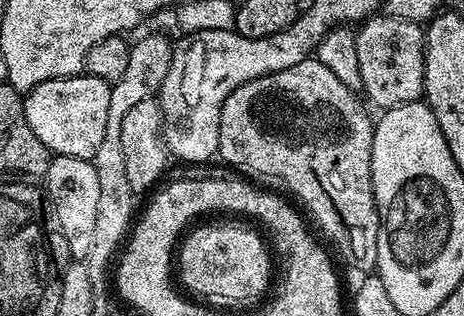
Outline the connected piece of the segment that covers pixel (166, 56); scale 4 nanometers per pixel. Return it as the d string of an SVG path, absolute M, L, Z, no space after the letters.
M150 33L147 37L140 38L138 42L135 40L130 46L128 68L124 70L124 75L120 75L120 79L113 82L110 87L108 127L104 127L104 139L96 150L93 160L100 186L96 206L96 228L92 234L92 244L88 246L88 255L84 259L88 279L92 279L92 291L95 295L102 295L105 291L106 268L109 265L111 268L116 254L123 248L136 217L136 209L134 213L136 194L132 191L132 185L128 183L128 175L124 171L124 147L120 147L120 123L124 123L124 115L128 115L130 108L135 103L140 103L140 99L148 99L157 94L158 88L164 81L164 75L168 75L168 67L173 54L172 41L161 37L158 33Z

